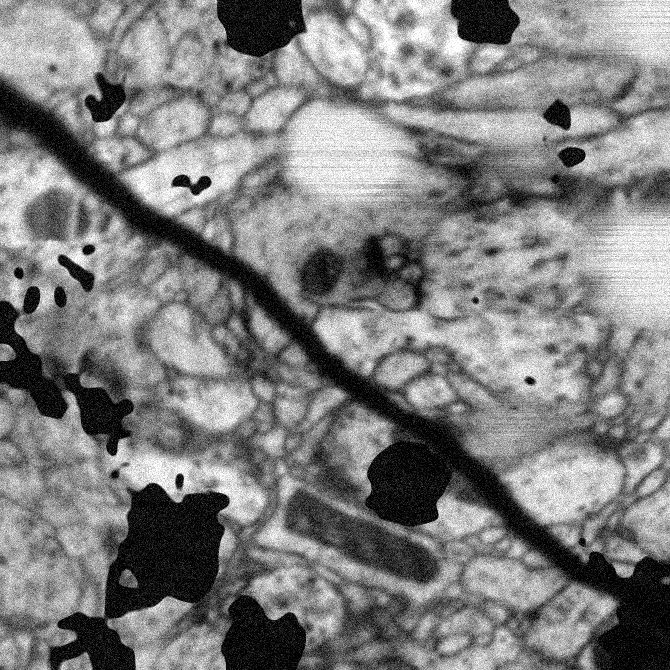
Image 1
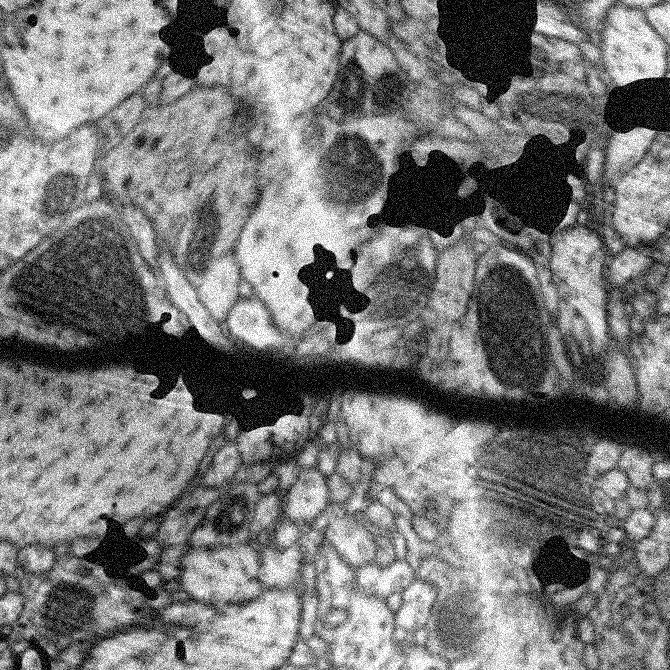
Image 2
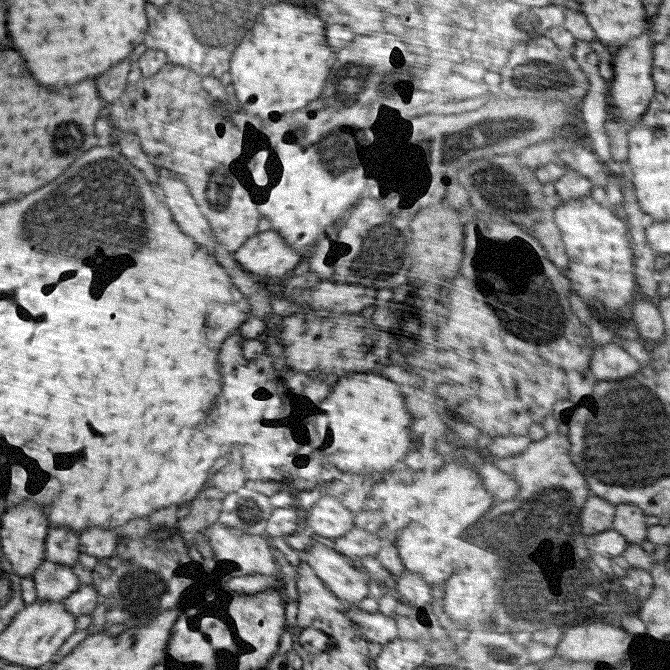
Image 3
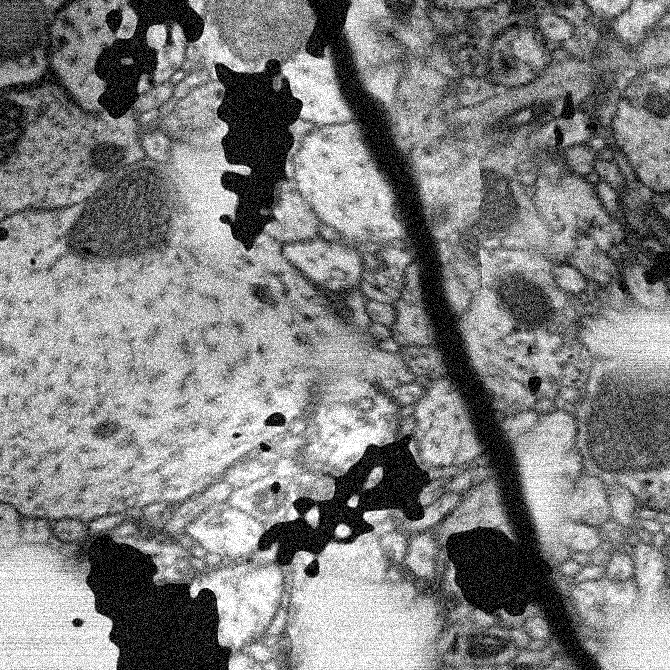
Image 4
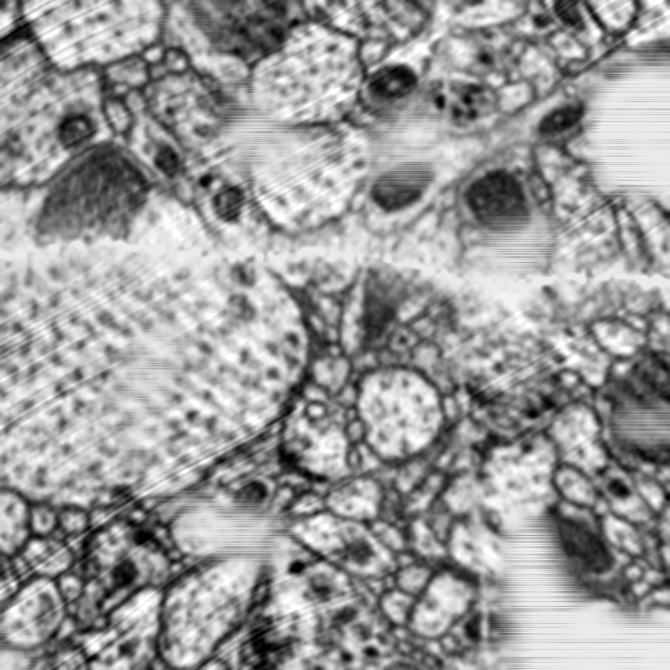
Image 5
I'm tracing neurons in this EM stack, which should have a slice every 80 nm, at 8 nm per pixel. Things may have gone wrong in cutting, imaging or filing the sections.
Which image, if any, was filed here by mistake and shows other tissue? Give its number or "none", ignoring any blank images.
1

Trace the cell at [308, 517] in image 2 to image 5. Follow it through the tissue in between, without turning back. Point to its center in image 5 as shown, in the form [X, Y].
[359, 498]

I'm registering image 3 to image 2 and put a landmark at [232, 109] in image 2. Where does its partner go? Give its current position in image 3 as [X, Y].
[201, 90]

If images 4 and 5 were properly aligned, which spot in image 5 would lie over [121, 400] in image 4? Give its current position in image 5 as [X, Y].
[121, 385]

